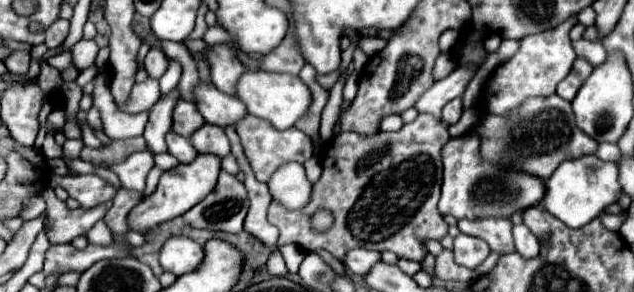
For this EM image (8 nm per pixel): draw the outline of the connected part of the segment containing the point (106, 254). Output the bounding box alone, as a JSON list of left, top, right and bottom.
[44,242,128,276]

